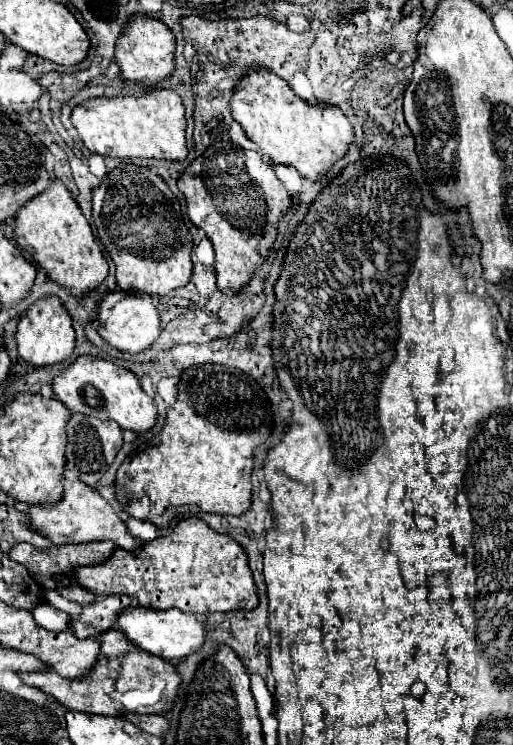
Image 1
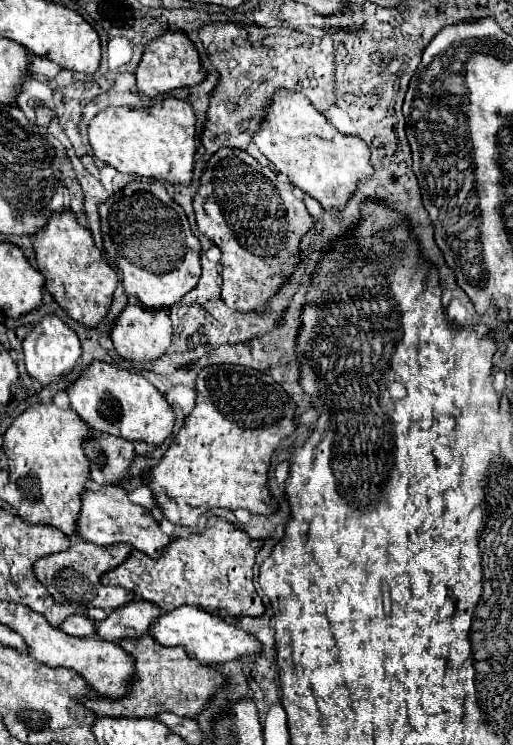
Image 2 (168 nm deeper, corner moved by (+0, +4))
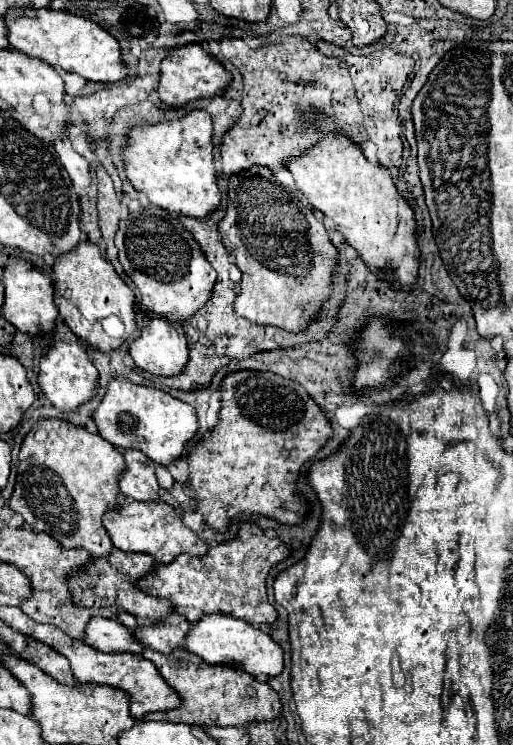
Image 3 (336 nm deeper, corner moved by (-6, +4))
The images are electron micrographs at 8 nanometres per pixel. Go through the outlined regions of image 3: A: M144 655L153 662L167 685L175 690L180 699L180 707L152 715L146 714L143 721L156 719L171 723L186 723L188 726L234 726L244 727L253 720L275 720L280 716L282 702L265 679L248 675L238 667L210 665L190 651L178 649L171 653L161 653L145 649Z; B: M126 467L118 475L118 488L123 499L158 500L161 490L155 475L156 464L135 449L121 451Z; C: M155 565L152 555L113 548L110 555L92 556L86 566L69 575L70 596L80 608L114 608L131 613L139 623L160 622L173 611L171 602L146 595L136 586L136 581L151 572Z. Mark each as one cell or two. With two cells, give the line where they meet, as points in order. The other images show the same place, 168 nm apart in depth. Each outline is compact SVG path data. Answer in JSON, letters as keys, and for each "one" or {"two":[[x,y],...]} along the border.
{"A":"one","B":"one","C":"one"}

